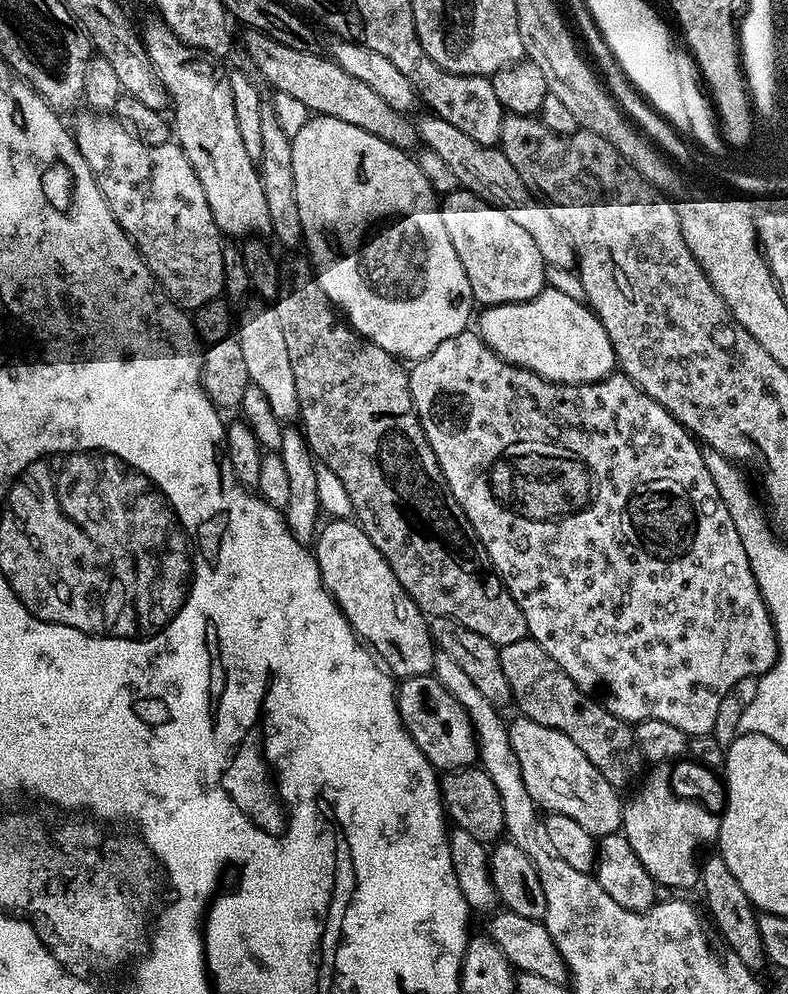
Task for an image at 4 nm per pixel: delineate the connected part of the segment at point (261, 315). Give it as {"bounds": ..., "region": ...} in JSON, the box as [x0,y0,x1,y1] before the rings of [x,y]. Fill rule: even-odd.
{"bounds":[234,302,299,422],"region":[[[255,302],[244,313],[239,313],[238,327],[234,335],[238,346],[242,346],[242,355],[246,361],[246,374],[251,384],[258,386],[270,402],[270,410],[281,422],[292,422],[299,417],[298,386],[294,386],[294,366],[290,366],[290,350],[286,350],[286,341],[282,326],[278,326],[278,314],[275,307],[264,302]]]}

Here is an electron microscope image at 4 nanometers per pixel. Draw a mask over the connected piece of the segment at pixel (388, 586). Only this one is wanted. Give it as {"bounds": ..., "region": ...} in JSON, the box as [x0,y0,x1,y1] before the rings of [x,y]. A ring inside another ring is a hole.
{"bounds":[314,518,437,677],"region":[[[332,518],[327,522],[329,524],[319,529],[314,540],[314,555],[324,589],[332,594],[357,637],[374,650],[393,677],[429,675],[436,662],[437,649],[425,613],[400,585],[378,546],[370,542],[355,519]]]}

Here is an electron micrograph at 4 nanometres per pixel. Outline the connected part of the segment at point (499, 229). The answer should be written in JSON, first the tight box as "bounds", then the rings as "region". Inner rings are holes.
{"bounds":[440,190,546,306],"region":[[[467,190],[449,192],[440,204],[442,226],[446,226],[446,234],[450,234],[450,243],[454,246],[454,254],[458,254],[458,262],[462,262],[462,270],[466,270],[466,278],[470,278],[470,290],[473,301],[480,306],[493,304],[513,304],[532,300],[544,291],[546,281],[544,272],[546,265],[542,254],[538,254],[538,246],[534,246],[534,238],[506,214],[506,210],[495,208],[492,204],[478,199],[474,193]]]}

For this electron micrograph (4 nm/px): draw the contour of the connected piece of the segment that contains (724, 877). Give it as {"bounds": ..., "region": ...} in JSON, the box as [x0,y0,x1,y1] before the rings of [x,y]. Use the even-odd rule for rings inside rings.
{"bounds":[699,854,766,973],"region":[[[712,854],[712,857],[709,858],[708,861],[705,862],[705,864],[702,864],[702,867],[699,869],[699,887],[704,887],[704,900],[706,903],[708,903],[708,912],[707,915],[710,917],[712,915],[712,920],[714,923],[717,924],[718,927],[720,927],[720,936],[722,939],[725,940],[726,943],[729,944],[731,955],[737,956],[738,959],[742,963],[744,963],[745,966],[747,966],[748,969],[751,970],[751,972],[759,973],[761,971],[760,967],[765,967],[766,964],[766,957],[764,954],[764,947],[762,946],[762,934],[758,934],[758,922],[756,921],[756,917],[758,915],[757,909],[753,908],[752,903],[750,902],[750,898],[746,898],[746,890],[742,890],[742,886],[738,886],[738,878],[734,878],[734,874],[730,874],[730,866],[726,866],[726,862],[724,859],[721,858],[718,854]]]}

